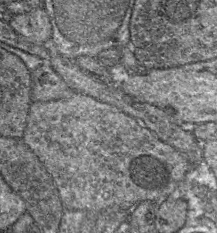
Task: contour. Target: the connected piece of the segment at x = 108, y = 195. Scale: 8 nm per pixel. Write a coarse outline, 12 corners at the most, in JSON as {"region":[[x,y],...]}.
{"region":[[80,93],[33,101],[22,140],[67,210],[161,203],[191,168]]}

